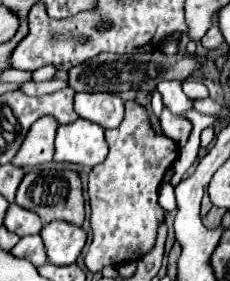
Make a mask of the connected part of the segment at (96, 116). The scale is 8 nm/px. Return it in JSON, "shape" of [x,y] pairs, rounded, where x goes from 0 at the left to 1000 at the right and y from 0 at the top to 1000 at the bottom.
{"shape":[[[357,327],[322,342],[322,384],[348,420],[400,427],[443,456],[504,456],[539,420],[539,363],[478,327]]]}

